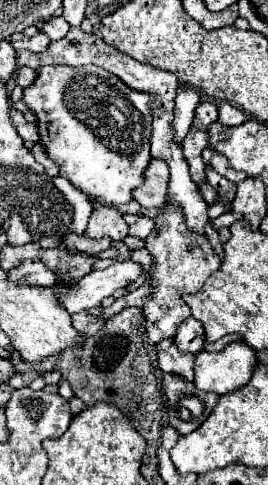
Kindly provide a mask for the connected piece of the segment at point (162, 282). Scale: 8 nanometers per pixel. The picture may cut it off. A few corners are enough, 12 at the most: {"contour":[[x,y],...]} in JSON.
{"contour":[[167,200],[145,248],[151,296],[143,304],[151,344],[189,318],[183,292],[219,270],[205,234]]}

